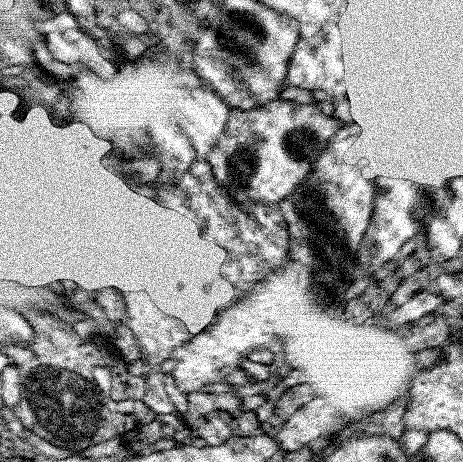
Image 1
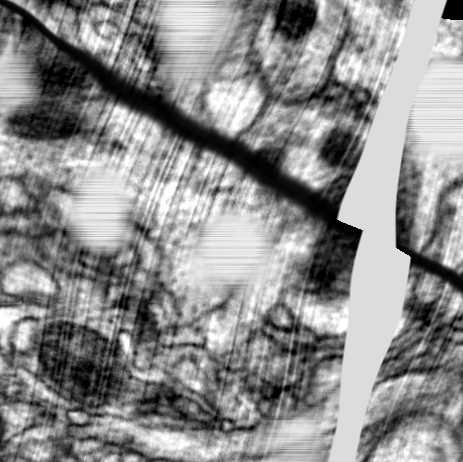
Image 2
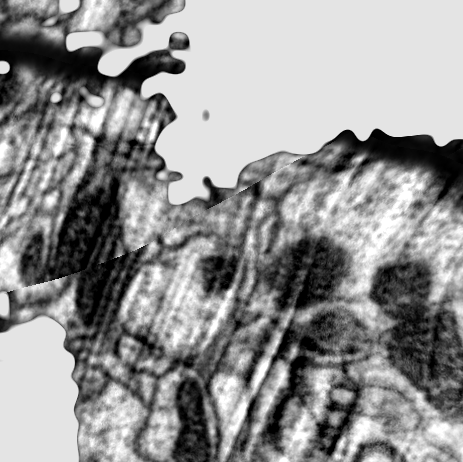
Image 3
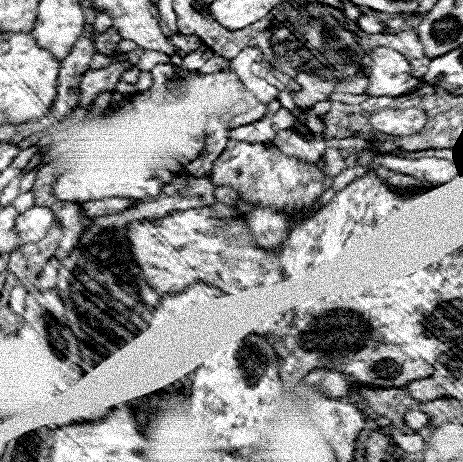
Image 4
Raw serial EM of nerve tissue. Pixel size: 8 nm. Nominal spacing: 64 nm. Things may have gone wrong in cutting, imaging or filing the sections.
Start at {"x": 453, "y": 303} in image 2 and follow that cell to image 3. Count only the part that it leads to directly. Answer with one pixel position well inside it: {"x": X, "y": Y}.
{"x": 58, "y": 139}

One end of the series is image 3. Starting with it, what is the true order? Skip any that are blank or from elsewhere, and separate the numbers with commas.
3, 4, 2, 1

